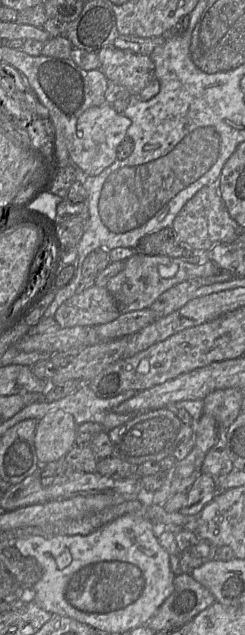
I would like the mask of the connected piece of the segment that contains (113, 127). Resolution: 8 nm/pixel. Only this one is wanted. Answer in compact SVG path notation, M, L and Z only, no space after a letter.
M108 103L90 107L80 115L69 141L69 156L80 170L80 177L97 176L117 160L117 147L125 138L130 124L129 118L116 112Z

